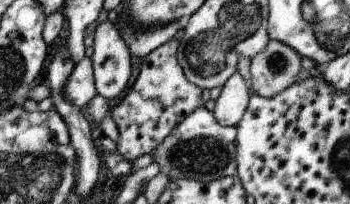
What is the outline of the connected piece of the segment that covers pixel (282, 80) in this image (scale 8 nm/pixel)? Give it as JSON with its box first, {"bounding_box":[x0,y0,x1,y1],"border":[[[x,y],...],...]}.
{"bounding_box":[248,40,300,98],"border":[[[269,40],[266,48],[250,59],[248,85],[254,95],[272,98],[295,82],[300,68],[300,57],[294,50]]]}

